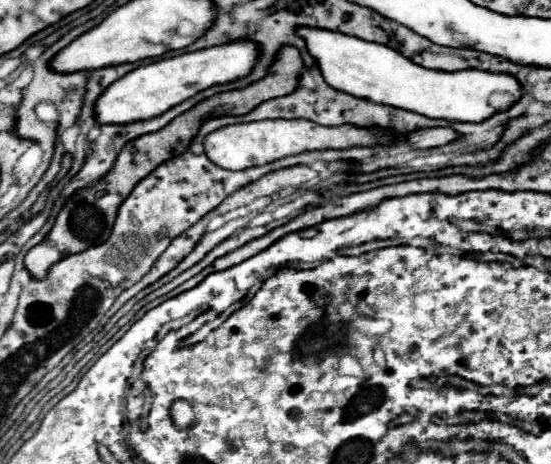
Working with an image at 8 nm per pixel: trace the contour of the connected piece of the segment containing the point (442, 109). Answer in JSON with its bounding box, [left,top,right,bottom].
[298,27,522,123]

